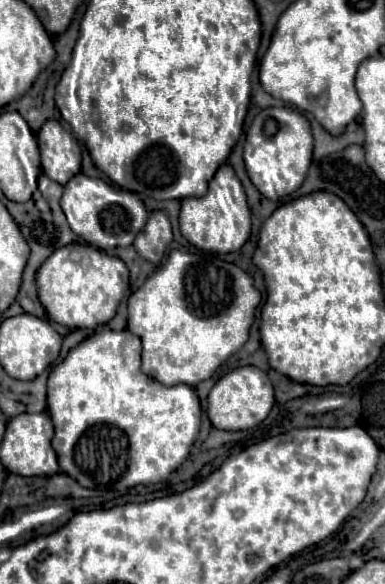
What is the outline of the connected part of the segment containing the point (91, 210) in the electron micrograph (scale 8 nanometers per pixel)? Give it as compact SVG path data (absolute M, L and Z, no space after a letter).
M76 174L64 186L60 206L68 218L72 232L100 250L130 246L134 242L134 236L144 228L148 218L146 206L134 192L122 190L114 184L108 184L100 178L90 178L86 174Z

